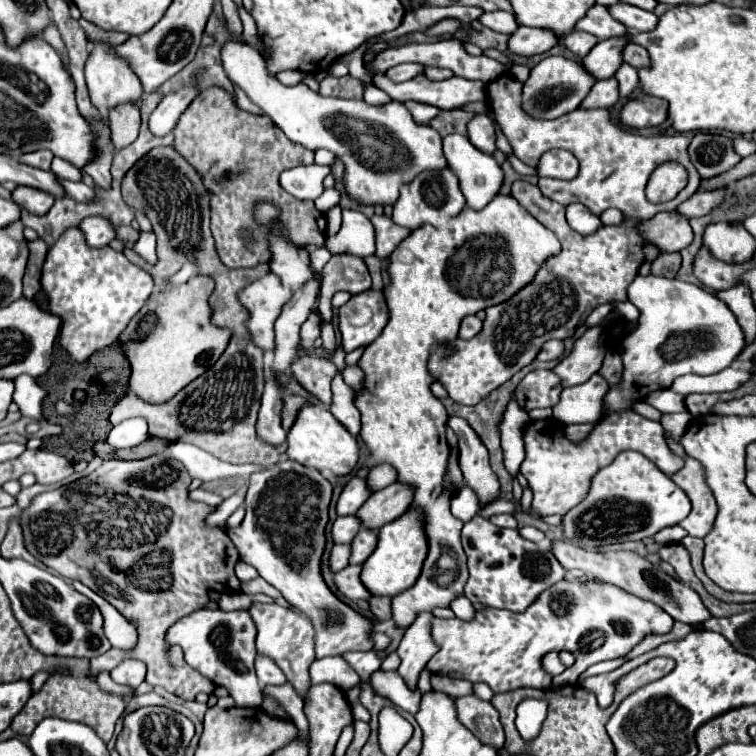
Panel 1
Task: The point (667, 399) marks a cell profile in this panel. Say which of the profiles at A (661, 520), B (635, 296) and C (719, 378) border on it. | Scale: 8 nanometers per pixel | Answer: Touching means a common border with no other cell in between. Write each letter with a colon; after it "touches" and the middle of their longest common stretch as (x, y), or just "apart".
A: apart
B: touches (657, 390)
C: touches (677, 392)

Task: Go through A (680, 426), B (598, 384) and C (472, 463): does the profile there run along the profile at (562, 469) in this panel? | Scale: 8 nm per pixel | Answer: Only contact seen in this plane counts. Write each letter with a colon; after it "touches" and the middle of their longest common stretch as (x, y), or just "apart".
A: touches (662, 427)
B: touches (557, 421)
C: apart

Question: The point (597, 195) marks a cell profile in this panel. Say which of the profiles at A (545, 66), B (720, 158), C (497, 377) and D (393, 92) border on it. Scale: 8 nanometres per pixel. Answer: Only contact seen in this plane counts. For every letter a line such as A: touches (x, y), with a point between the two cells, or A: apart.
A: touches (541, 118)
B: touches (690, 160)
C: touches (548, 196)
D: touches (485, 92)

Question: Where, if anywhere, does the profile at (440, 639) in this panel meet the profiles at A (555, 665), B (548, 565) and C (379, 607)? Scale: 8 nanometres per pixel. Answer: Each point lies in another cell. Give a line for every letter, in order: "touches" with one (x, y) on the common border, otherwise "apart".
A: touches (542, 664)
B: touches (531, 603)
C: apart

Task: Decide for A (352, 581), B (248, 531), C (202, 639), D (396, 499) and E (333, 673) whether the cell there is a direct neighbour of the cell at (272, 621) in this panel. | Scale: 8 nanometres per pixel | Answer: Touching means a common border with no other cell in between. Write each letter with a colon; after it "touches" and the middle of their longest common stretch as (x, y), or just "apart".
A: apart
B: touches (310, 625)
C: touches (255, 632)
D: apart
E: touches (308, 671)

